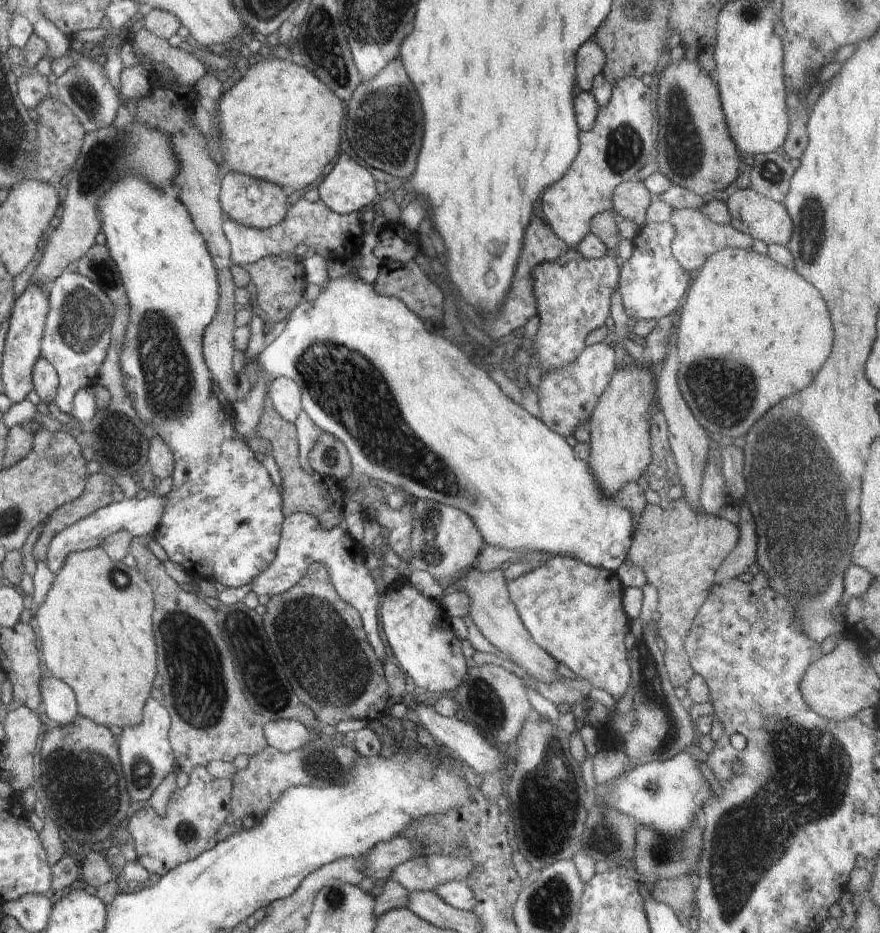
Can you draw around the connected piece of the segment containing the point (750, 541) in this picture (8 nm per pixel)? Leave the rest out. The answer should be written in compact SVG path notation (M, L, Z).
M745 500L741 502L739 516L740 521L737 526L740 528L740 538L738 544L714 573L715 584L736 578L747 572L752 564L756 564L756 548L758 548L756 524Z

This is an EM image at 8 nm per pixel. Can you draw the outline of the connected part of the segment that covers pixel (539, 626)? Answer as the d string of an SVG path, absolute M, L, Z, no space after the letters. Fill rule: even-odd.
M553 556L535 562L530 571L518 576L507 587L510 600L534 642L549 652L567 674L588 680L590 686L605 690L619 703L633 683L624 646L626 634L630 630L630 618L623 607L624 588L617 571L596 568L567 556Z

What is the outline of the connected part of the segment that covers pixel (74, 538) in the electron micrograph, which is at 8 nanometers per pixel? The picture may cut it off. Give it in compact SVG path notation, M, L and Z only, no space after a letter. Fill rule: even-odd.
M149 494L144 499L123 499L121 502L112 501L108 506L99 508L96 512L93 512L90 516L78 520L72 526L60 530L50 546L48 546L48 552L45 554L44 562L48 565L48 570L56 574L66 557L70 552L86 550L86 548L98 547L102 544L108 536L116 534L116 532L126 531L130 532L133 537L144 536L144 534L155 534L156 527L160 524L160 518L166 510L166 504L168 504L168 498L161 497L158 494Z

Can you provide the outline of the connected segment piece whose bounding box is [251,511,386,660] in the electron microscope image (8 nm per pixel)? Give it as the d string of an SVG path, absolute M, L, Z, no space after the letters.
M299 511L296 514L285 516L276 558L264 572L260 572L252 580L252 591L256 592L258 597L266 594L271 598L274 595L282 594L300 582L300 578L306 574L310 564L324 564L338 596L362 614L362 626L364 626L364 632L368 636L368 642L370 642L374 654L378 656L378 660L386 660L386 646L380 638L380 626L378 626L381 600L374 583L374 572L366 568L364 561L363 546L346 531L344 532L338 526L323 529L315 516Z

